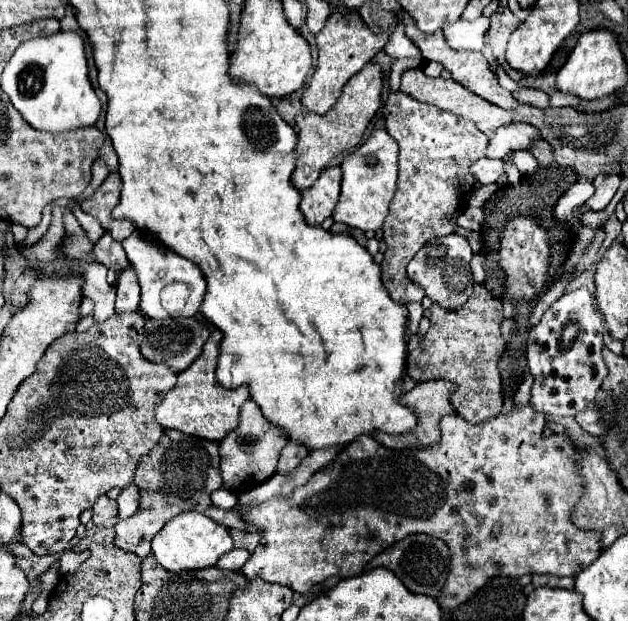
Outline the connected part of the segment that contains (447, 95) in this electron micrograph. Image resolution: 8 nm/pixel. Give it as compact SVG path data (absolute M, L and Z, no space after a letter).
M409 68L401 74L401 92L407 92L411 98L419 100L419 102L427 102L427 104L433 104L437 106L439 110L447 110L451 114L457 114L465 120L471 120L475 122L475 126L491 136L497 128L501 126L507 126L513 122L513 112L507 112L495 104L487 104L485 100L481 100L479 96L473 96L473 92L469 92L467 88L461 88L461 84L457 84L455 80L443 80L443 78L429 78L423 74L421 68Z

